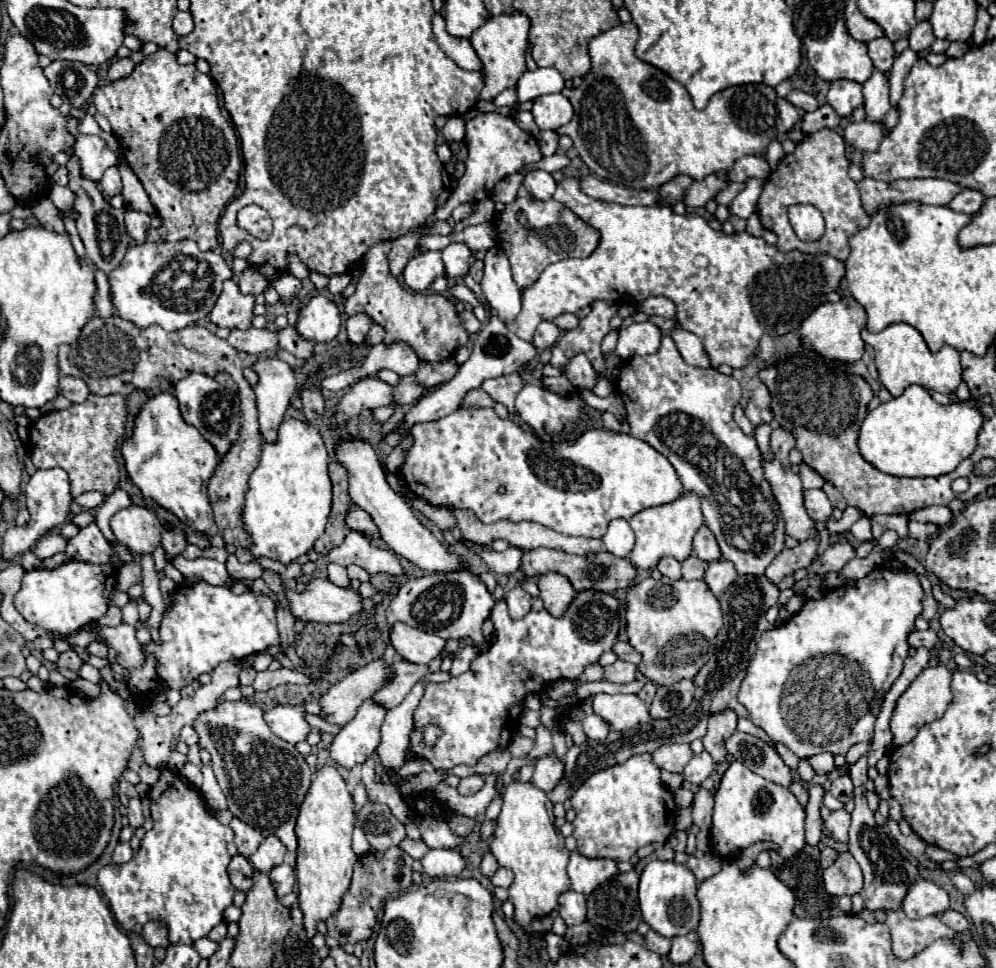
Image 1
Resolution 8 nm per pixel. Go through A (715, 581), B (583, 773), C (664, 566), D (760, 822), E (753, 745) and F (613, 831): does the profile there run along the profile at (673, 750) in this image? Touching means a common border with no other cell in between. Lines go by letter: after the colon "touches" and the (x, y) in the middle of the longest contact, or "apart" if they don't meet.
A: apart
B: touches (669, 743)
C: apart
D: apart
E: apart
F: touches (654, 762)

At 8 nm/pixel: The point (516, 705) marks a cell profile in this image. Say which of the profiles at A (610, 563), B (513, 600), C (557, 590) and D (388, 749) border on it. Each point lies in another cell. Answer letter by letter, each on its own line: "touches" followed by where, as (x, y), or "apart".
A: touches (595, 590)
B: touches (509, 613)
C: touches (564, 612)
D: touches (413, 715)

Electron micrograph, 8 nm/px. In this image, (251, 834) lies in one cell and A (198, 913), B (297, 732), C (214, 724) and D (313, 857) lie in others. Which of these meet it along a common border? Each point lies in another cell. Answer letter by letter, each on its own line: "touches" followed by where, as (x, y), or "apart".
A: touches (232, 831)
B: apart
C: touches (248, 824)
D: apart

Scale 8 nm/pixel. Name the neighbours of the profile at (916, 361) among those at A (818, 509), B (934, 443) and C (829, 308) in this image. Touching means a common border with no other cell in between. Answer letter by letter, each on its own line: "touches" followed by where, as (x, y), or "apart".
A: apart
B: touches (911, 385)
C: touches (862, 337)

